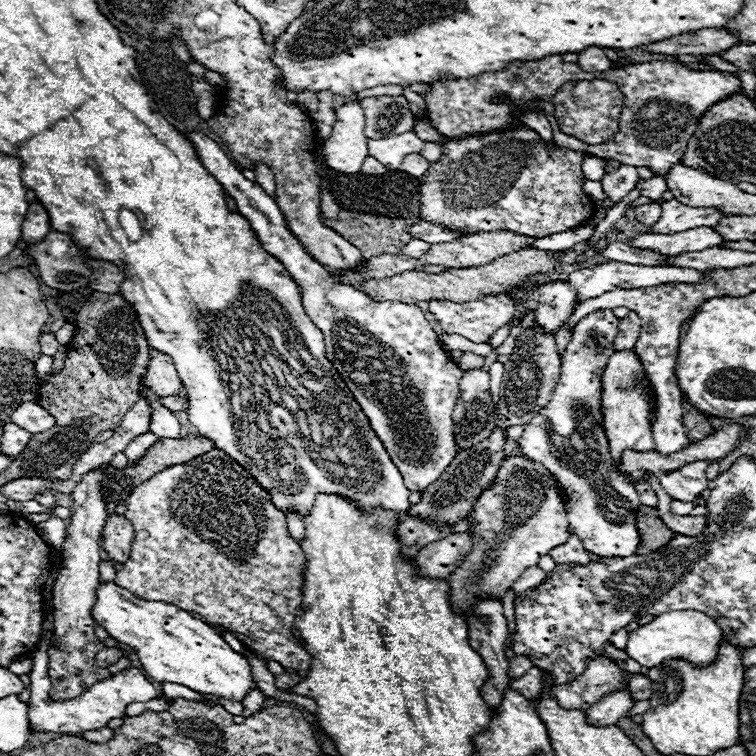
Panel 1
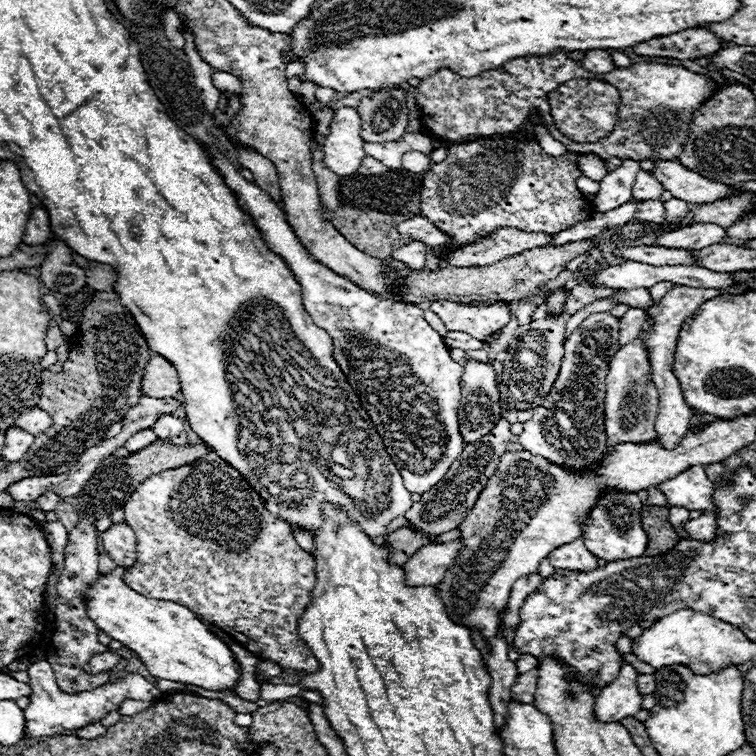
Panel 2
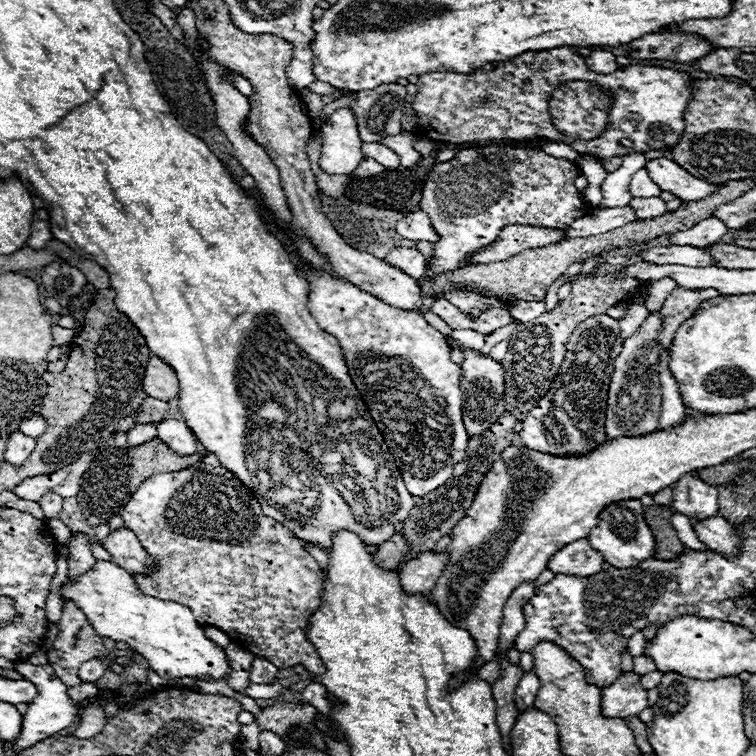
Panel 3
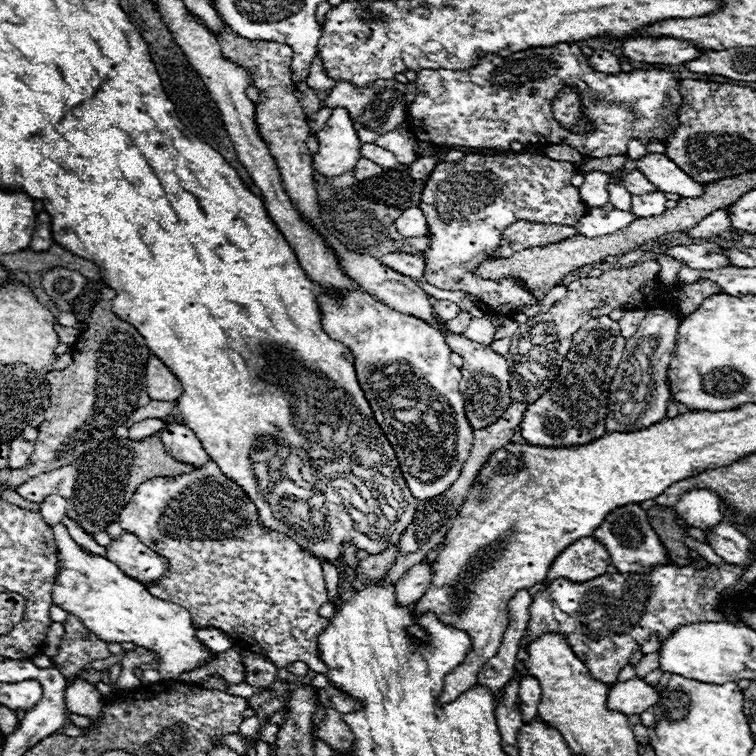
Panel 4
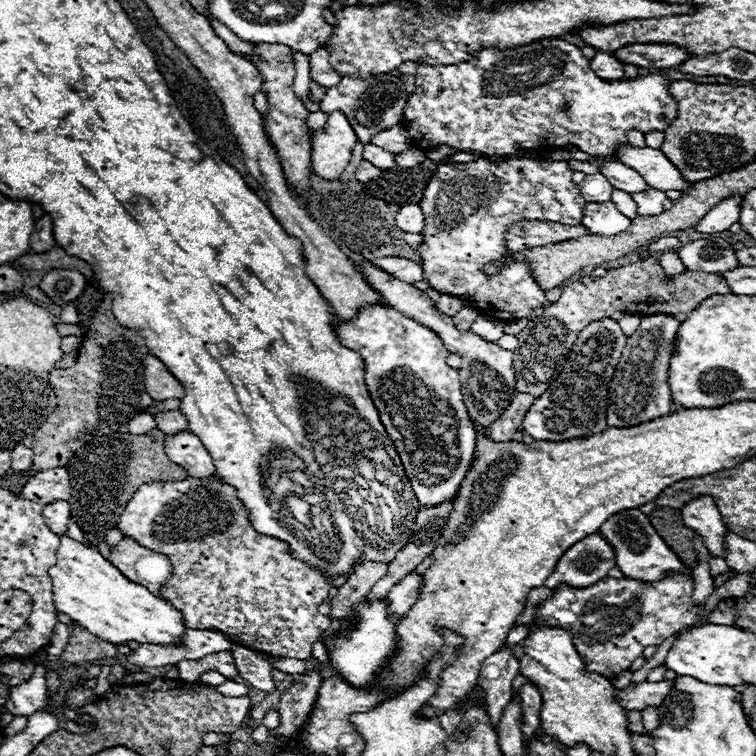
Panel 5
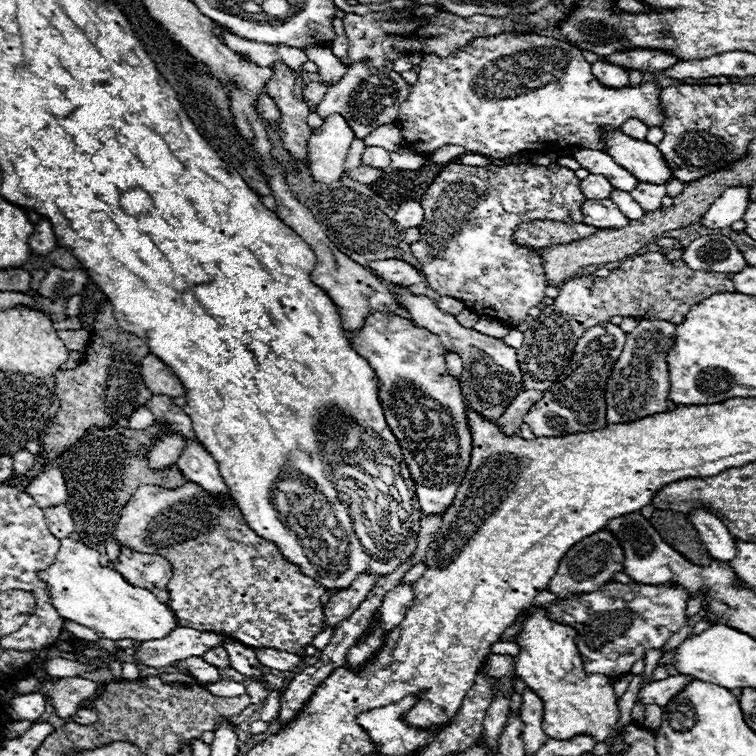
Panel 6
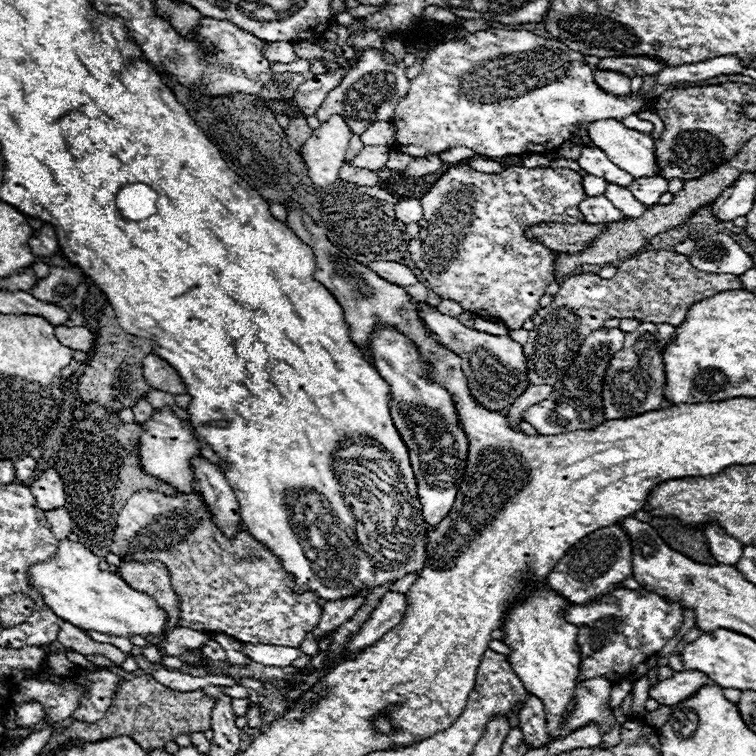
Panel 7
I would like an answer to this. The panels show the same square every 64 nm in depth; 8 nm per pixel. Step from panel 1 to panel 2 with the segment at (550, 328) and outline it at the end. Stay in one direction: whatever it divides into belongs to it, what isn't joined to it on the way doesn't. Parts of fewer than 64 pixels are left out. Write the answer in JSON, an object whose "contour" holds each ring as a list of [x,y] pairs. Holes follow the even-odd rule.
{"contour":[[[558,288],[558,290],[548,290],[544,294],[544,304],[548,306],[548,316],[560,316],[564,312],[564,304],[566,304],[566,298],[570,296],[570,292],[566,292],[564,288]]]}

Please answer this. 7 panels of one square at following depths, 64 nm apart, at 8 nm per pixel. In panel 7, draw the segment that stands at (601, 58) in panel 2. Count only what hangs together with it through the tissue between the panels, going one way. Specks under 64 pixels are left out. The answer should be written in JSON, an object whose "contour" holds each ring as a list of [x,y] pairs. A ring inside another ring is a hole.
{"contour":[[[594,68],[594,80],[598,86],[602,86],[602,90],[610,94],[630,94],[630,78],[626,74]]]}

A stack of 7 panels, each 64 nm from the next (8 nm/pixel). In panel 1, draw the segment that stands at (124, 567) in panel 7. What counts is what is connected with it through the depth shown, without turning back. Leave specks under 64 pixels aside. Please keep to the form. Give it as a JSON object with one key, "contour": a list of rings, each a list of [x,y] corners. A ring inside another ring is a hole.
{"contour":[[[110,514],[102,530],[102,550],[114,562],[126,562],[130,556],[130,542],[134,536],[132,532],[132,524],[122,514]]]}

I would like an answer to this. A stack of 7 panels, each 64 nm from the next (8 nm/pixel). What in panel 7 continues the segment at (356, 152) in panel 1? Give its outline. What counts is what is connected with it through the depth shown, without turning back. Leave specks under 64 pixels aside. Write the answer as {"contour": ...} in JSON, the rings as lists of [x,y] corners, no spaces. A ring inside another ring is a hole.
{"contour":[[[334,114],[320,128],[316,128],[302,146],[302,158],[308,166],[310,180],[316,186],[330,186],[330,182],[338,180],[350,136],[352,132],[344,118]]]}

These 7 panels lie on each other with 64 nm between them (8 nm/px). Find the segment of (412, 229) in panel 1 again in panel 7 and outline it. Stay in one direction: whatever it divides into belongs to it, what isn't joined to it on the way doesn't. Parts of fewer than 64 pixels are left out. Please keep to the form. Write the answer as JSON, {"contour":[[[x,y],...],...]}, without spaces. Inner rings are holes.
{"contour":[[[408,198],[408,200],[400,200],[396,206],[396,218],[404,224],[410,224],[410,222],[420,222],[422,220],[422,206],[420,206],[420,200],[416,198]]]}

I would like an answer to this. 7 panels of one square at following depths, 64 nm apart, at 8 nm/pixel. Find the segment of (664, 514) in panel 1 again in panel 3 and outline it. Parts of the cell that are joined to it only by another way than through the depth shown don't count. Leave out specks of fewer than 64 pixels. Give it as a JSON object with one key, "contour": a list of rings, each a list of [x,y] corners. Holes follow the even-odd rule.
{"contour":[[[712,516],[710,520],[700,520],[694,526],[694,532],[700,542],[710,546],[712,550],[722,550],[722,554],[736,554],[738,550],[738,536],[734,534],[732,526],[720,518]]]}

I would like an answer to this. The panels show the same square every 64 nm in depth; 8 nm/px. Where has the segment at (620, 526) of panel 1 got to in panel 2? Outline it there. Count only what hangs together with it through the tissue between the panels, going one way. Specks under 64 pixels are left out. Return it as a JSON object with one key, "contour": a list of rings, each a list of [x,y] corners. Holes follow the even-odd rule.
{"contour":[[[610,312],[590,314],[566,340],[560,374],[546,396],[546,402],[534,410],[524,432],[518,436],[524,450],[534,456],[544,456],[548,462],[568,470],[586,470],[596,466],[608,452],[604,434],[604,394],[608,362],[616,354],[620,320]],[[608,492],[604,494],[596,506],[592,508],[588,522],[584,524],[582,540],[586,548],[596,554],[598,558],[604,558],[608,562],[612,560],[626,560],[626,558],[638,558],[644,556],[644,550],[648,546],[646,532],[640,524],[640,508],[642,502],[636,492]]]}

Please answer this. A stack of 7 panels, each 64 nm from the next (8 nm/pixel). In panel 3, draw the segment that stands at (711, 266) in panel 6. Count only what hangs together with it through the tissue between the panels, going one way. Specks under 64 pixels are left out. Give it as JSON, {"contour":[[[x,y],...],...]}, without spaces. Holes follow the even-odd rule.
{"contour":[[[658,246],[640,252],[644,262],[652,264],[682,264],[682,266],[710,266],[712,258],[708,248],[692,248],[692,246]]]}

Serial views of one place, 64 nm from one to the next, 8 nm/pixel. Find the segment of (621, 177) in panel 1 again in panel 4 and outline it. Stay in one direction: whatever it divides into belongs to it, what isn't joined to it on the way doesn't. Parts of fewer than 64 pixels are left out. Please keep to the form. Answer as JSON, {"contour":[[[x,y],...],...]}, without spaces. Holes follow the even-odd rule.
{"contour":[[[630,140],[630,146],[628,146],[628,152],[626,152],[626,162],[624,162],[624,170],[630,172],[630,170],[636,170],[636,160],[642,158],[646,154],[646,146],[640,144],[638,140]],[[612,180],[608,182],[608,202],[618,208],[618,210],[630,210],[632,204],[630,204],[630,192],[624,188],[622,182],[618,180]]]}

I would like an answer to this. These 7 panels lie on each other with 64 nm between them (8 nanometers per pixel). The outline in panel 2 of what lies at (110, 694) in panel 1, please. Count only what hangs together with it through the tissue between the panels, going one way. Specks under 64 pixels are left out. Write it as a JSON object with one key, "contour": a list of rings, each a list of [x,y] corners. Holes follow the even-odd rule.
{"contour":[[[46,658],[34,662],[28,666],[28,676],[30,676],[30,704],[26,708],[26,736],[30,738],[40,738],[40,736],[54,736],[66,730],[78,730],[86,724],[92,722],[102,722],[104,716],[112,710],[120,710],[120,704],[124,700],[156,700],[162,696],[160,690],[156,690],[154,684],[150,684],[144,676],[140,674],[128,674],[124,678],[118,678],[114,682],[102,684],[90,692],[82,692],[82,694],[62,694],[54,682],[54,672],[50,668],[50,664],[46,662]]]}

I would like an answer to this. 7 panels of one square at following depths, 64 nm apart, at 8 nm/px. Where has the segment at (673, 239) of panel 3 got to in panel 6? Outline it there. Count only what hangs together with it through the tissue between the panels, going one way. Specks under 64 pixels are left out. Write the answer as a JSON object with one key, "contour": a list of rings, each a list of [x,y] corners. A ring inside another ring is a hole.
{"contour":[[[734,186],[730,190],[726,190],[710,206],[710,210],[702,218],[702,224],[710,230],[726,228],[726,226],[730,226],[742,218],[742,214],[746,212],[746,206],[748,206],[748,188]]]}

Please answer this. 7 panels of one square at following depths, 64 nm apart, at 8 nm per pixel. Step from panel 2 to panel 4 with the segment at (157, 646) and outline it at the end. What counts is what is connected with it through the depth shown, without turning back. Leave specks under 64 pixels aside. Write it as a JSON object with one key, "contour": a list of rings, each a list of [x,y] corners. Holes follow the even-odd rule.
{"contour":[[[60,522],[52,526],[58,546],[58,576],[54,580],[52,600],[66,612],[84,618],[84,626],[94,630],[106,642],[132,642],[134,646],[158,654],[158,672],[162,680],[176,680],[180,674],[208,664],[216,654],[198,638],[188,610],[174,602],[154,598],[144,584],[124,574],[114,562],[84,552]]]}

